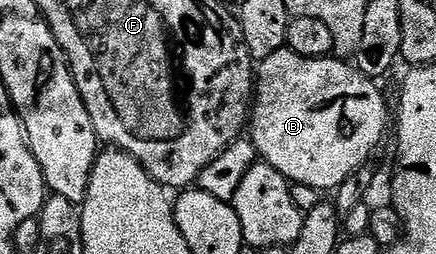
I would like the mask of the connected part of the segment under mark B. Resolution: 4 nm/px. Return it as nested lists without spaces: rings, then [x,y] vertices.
[[[285,47],[276,50],[276,54],[268,54],[268,58],[260,61],[256,68],[256,87],[252,97],[252,115],[248,120],[248,136],[254,141],[254,148],[259,157],[265,163],[278,171],[291,184],[303,184],[312,186],[319,190],[336,190],[348,179],[353,172],[360,171],[361,168],[367,167],[371,163],[370,155],[377,150],[382,144],[382,139],[386,136],[386,127],[391,127],[392,112],[386,109],[386,100],[382,97],[382,92],[377,88],[375,81],[371,77],[365,76],[358,71],[353,63],[347,62],[342,58],[304,58],[296,54],[291,48]]]

